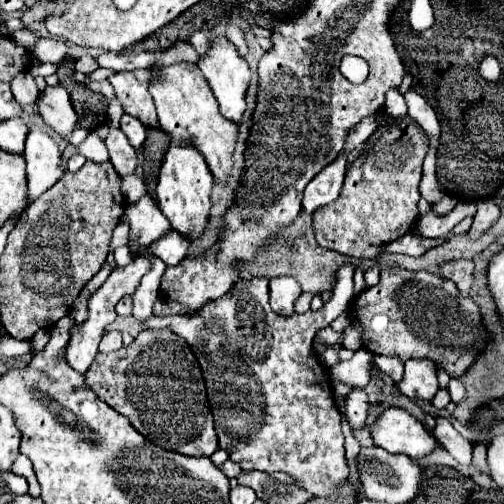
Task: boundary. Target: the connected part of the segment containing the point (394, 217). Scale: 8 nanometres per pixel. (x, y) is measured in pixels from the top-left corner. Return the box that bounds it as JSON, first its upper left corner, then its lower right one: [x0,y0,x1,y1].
[314,116,426,260]

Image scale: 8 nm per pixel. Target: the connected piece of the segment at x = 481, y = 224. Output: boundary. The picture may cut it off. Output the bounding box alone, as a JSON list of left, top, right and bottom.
[470,198,500,240]

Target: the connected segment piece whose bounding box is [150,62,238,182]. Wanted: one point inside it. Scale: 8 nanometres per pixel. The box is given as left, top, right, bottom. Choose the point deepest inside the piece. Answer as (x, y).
(182, 95)

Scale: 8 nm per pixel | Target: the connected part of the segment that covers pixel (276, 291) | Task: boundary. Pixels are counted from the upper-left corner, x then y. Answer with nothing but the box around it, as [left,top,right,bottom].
[270,276,302,316]

